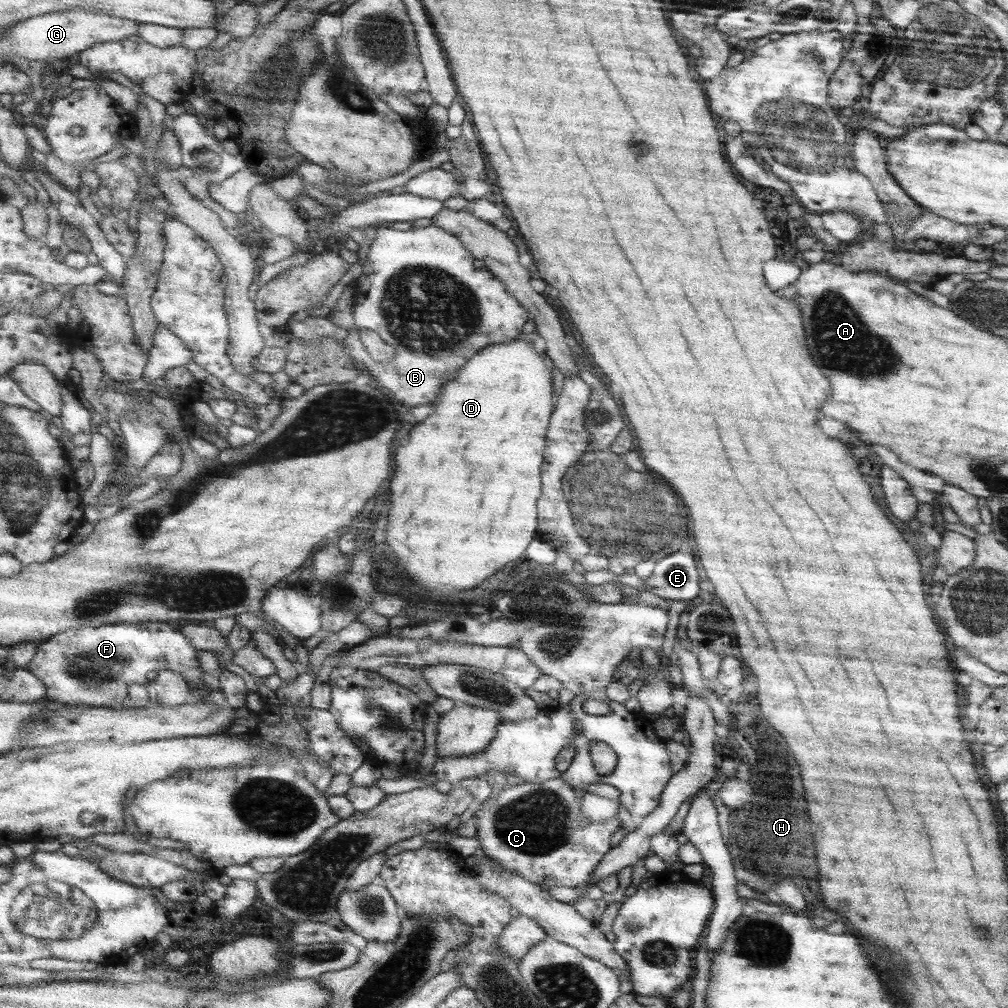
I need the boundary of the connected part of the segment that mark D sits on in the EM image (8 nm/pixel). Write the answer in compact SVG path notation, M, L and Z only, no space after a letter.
M518 337L509 344L495 344L493 348L485 348L485 352L479 352L477 356L473 356L473 360L469 360L469 366L465 365L452 380L453 384L444 386L445 392L442 390L441 396L437 400L437 412L431 414L431 418L427 418L423 424L419 424L411 432L407 446L397 448L397 472L390 482L391 508L389 508L386 543L391 546L391 550L397 558L397 566L403 568L401 577L409 579L409 584L405 584L405 587L413 589L414 594L431 592L431 594L439 594L445 598L455 598L459 592L473 590L497 572L505 569L507 562L519 562L519 558L523 556L527 546L538 536L538 500L542 494L541 464L544 464L544 452L547 448L549 418L552 418L556 406L553 406L555 390L553 390L551 370L545 362L547 354L543 350L535 348L529 341L530 338Z

